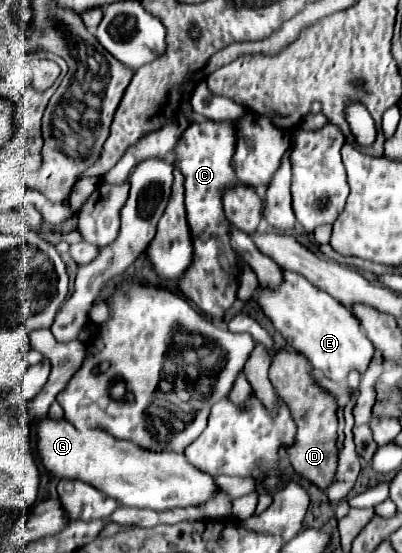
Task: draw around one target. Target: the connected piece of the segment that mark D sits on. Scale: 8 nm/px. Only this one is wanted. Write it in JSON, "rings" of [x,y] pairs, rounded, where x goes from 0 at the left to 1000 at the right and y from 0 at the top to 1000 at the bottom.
{"rings":[[[692,633],[687,647],[677,651],[672,662],[672,691],[687,702],[692,716],[721,731],[721,741],[731,745],[731,763],[741,767],[741,788],[731,799],[731,810],[721,810],[721,839],[726,846],[771,868],[781,879],[796,886],[811,886],[836,861],[836,843],[841,843],[841,731],[836,720],[811,712],[776,684],[771,676],[771,658],[756,644],[716,633]]]}

